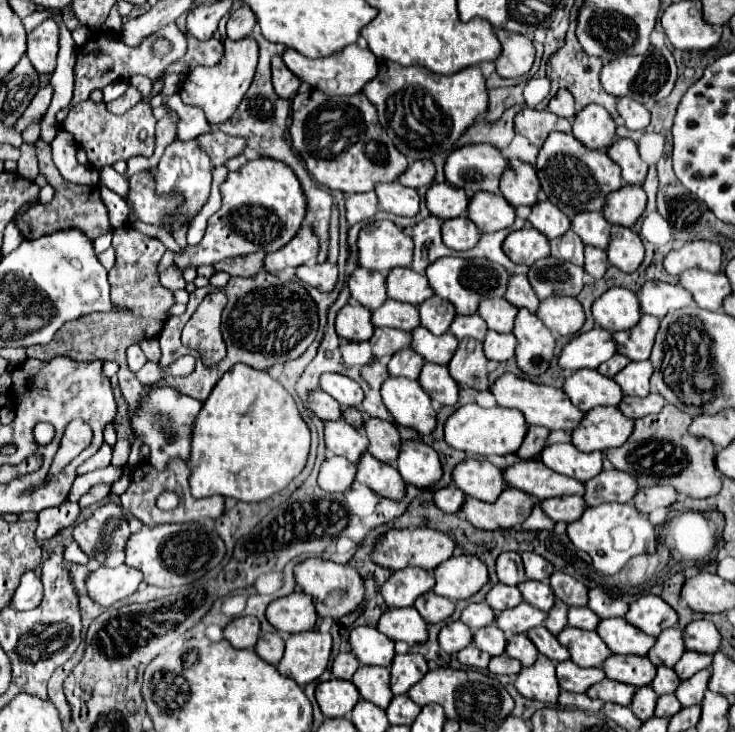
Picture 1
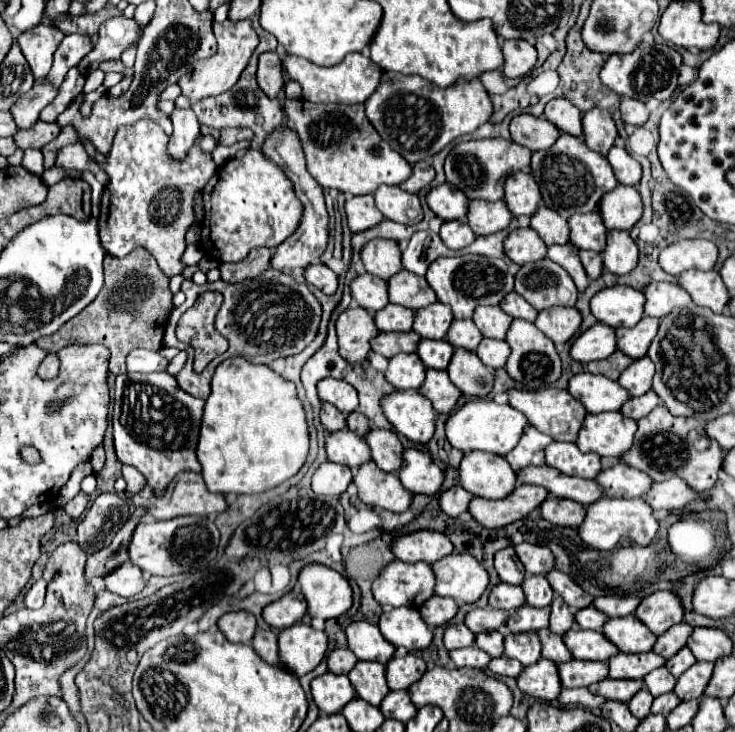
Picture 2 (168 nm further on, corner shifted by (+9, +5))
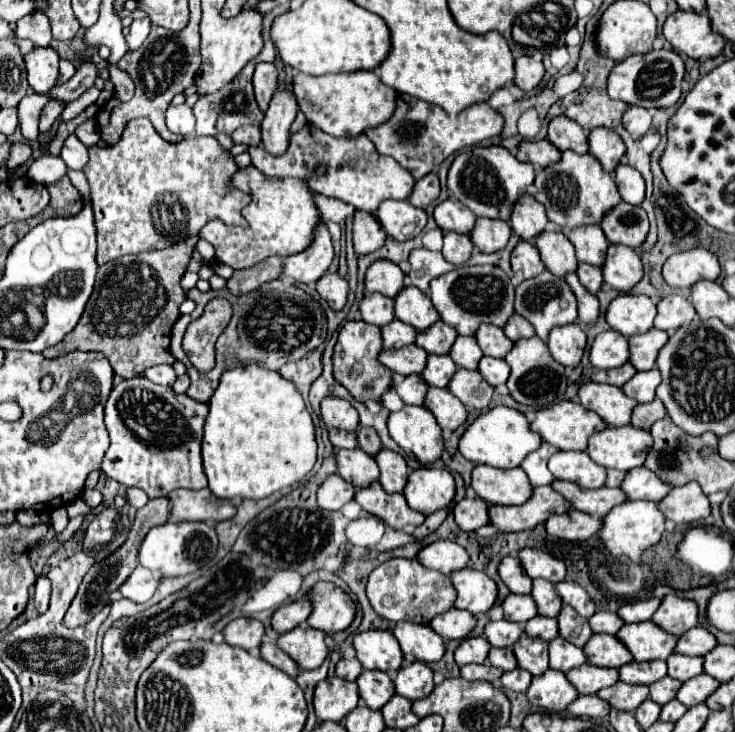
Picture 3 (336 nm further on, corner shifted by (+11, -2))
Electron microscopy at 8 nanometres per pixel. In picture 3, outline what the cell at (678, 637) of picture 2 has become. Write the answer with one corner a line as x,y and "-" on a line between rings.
696,626
692,630
688,630
686,634
682,634
678,638
676,644
676,652
674,654
686,654
686,656
704,656
706,652
710,652
716,646
716,638
704,630
702,626

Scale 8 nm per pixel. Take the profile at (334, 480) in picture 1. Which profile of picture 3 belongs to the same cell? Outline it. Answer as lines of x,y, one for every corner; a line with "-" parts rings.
332,474
328,476
320,488
318,488
318,504
324,510
340,510
346,502
350,502
354,498
354,486
348,484
346,480
342,480
342,476

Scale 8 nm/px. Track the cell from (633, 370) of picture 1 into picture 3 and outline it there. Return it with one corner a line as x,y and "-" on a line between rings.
658,368
646,370
646,372
636,372
624,386
624,394
638,400
638,402
650,402
654,398
654,390
660,384
660,372

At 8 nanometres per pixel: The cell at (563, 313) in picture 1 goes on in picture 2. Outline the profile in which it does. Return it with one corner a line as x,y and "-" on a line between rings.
570,307
570,309
542,311
538,313
538,319
534,323
548,339
560,345
560,343
568,343
580,331
582,319
580,319
578,309

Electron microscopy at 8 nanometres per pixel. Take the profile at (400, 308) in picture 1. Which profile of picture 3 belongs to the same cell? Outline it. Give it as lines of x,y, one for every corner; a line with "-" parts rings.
394,318
392,324
386,324
380,330
382,330
384,348
402,348
402,346
412,344
416,338
416,330
412,326
406,326
398,318

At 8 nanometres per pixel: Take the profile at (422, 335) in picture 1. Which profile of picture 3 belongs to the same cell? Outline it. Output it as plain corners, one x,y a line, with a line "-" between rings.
428,356
428,364
422,372
422,378
428,382
428,386
446,388
452,374
456,372
456,364
450,356

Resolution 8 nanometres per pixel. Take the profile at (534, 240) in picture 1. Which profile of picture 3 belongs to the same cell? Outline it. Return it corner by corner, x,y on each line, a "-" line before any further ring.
520,240
514,246
514,250
510,254
510,264
512,264
512,270
520,272
524,278
534,278
546,268
544,262
540,260
538,248
526,240

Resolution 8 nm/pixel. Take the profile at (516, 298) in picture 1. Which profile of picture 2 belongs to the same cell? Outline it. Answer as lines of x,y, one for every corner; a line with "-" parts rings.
510,293
510,297
506,297
506,301
502,301
502,311
506,311
510,317
514,319
524,319
524,321
536,321
536,309
532,305
526,305
526,301
522,301
522,297
518,297
518,293

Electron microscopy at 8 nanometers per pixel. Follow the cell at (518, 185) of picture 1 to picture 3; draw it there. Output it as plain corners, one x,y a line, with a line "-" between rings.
530,194
520,196
520,200
516,200
516,208
512,210
512,218
510,218
510,226
512,230
524,238
524,240
534,240
548,224
544,206
534,200

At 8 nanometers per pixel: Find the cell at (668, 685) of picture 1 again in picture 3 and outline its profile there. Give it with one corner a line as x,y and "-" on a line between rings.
664,676
662,680
658,680
656,684
650,686
650,698
652,698
656,704
664,706
664,704
670,702
672,698
676,698
676,692
678,692
680,686
682,686
680,680
674,680
674,678
670,678
670,676

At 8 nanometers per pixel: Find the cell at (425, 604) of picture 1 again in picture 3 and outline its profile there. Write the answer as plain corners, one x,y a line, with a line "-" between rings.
450,608
448,612
434,616
434,620
430,620
430,628
442,640
462,640
470,634
474,624
476,624
476,618
470,612
456,610
456,608

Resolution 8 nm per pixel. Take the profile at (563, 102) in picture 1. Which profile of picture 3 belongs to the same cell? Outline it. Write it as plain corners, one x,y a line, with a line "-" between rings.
556,116
550,120
548,140
562,152
564,150
574,150
578,154
588,152
586,132
574,120
568,120
568,116

